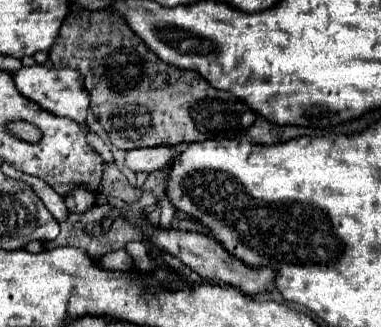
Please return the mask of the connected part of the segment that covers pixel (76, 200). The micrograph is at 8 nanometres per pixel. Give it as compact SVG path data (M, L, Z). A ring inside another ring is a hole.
M75 186L63 198L65 198L65 206L69 208L69 212L77 212L77 214L83 214L89 208L93 208L93 204L97 200L95 192L89 192L89 188L85 188L85 186Z

